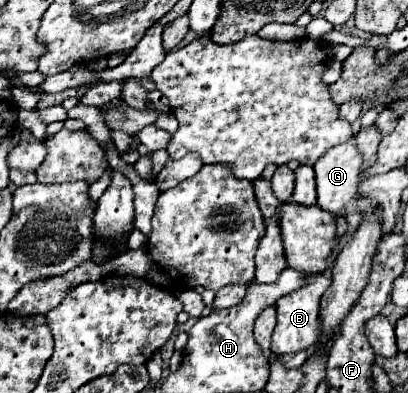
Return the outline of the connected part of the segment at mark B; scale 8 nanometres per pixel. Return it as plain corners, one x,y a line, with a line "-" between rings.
316,275
316,279
312,279
312,277
308,277
308,279
310,279
310,283
296,289
294,293
278,299
278,303
276,303
278,323
272,333
272,353
274,355
296,353
296,351
308,349
316,343
316,335
320,335
320,299
332,281
328,275

